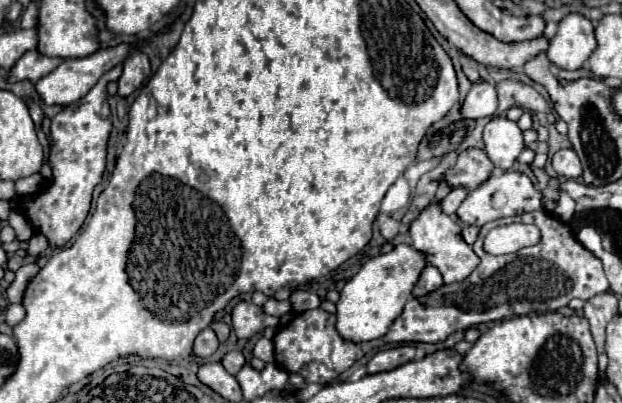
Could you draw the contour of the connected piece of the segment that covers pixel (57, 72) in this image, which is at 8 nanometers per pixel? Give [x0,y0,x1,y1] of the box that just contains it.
[35,45,131,105]

